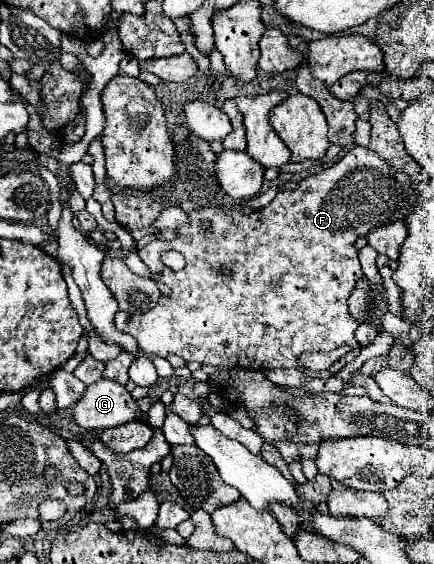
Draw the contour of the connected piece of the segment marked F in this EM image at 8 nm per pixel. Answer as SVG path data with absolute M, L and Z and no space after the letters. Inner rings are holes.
M307 60L301 62L299 66L299 76L297 76L297 90L313 100L319 102L325 118L327 118L327 124L329 124L329 132L327 132L327 140L329 144L339 144L341 148L351 148L337 164L333 164L331 168L323 170L321 174L315 174L315 176L309 176L305 180L299 182L299 186L291 192L279 192L271 204L267 204L265 208L261 210L255 210L251 214L243 214L239 204L221 204L221 206L201 206L199 210L191 210L187 212L187 218L189 222L183 224L183 226L177 226L177 238L175 240L165 240L165 242L149 242L145 248L139 248L137 254L141 256L143 262L147 262L147 266L151 268L153 276L157 282L163 282L171 288L171 296L161 296L157 306L145 314L139 314L139 316L129 316L125 312L117 312L115 314L115 328L119 332L125 332L125 334L131 334L139 348L149 354L149 356L159 356L159 358L167 358L169 354L177 354L181 358L185 358L187 362L201 362L201 364L211 364L211 366L219 366L219 368L243 368L243 370L275 370L275 368L299 368L299 362L297 358L303 354L303 352L329 352L329 350L335 350L339 348L341 344L349 344L353 346L353 352L349 352L349 356L341 358L339 362L335 362L331 368L327 370L321 370L321 372L311 372L307 370L307 376L313 376L313 378L329 378L333 376L333 372L341 370L347 362L351 362L357 354L359 354L359 342L355 340L355 330L357 330L357 320L351 318L349 310L347 310L347 298L349 294L353 292L353 288L357 286L359 278L363 276L363 270L361 270L361 264L359 264L359 250L355 248L355 242L361 238L361 236L367 236L371 228L377 228L377 226L383 226L383 224L389 224L389 222L395 222L395 220L403 220L409 216L409 212L415 208L415 194L411 190L411 180L407 174L399 172L399 170L393 170L387 162L383 162L381 158L377 158L377 154L373 154L369 148L363 148L363 146L355 146L355 140L353 140L353 132L355 132L355 120L357 120L357 114L353 110L353 102L351 100L337 100L323 82L319 82L317 78L313 78L309 74L309 66L307 66ZM201 220L209 220L211 222L211 230L209 232L203 232L201 230ZM165 250L177 250L185 256L185 268L181 272L173 272L169 270L167 266L161 264L159 260L159 254L165 252ZM213 266L227 266L231 270L231 276L213 276Z

